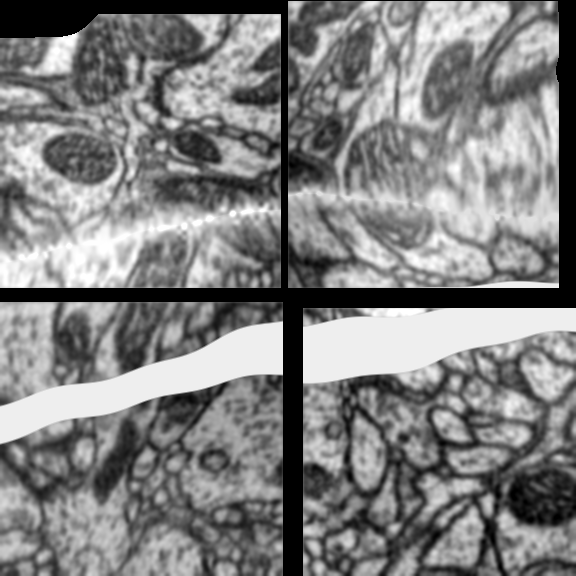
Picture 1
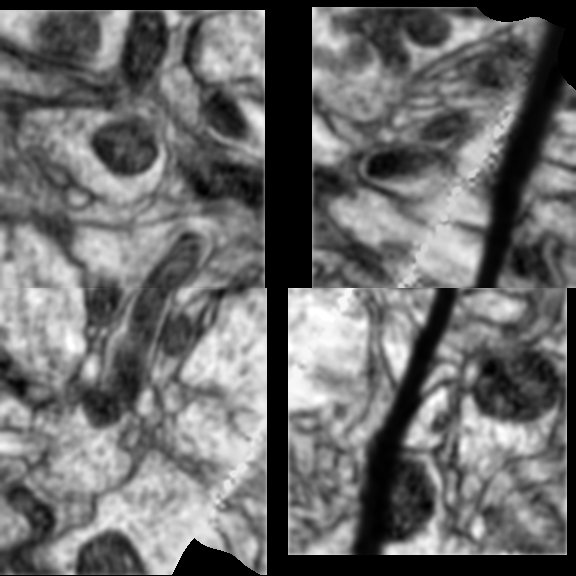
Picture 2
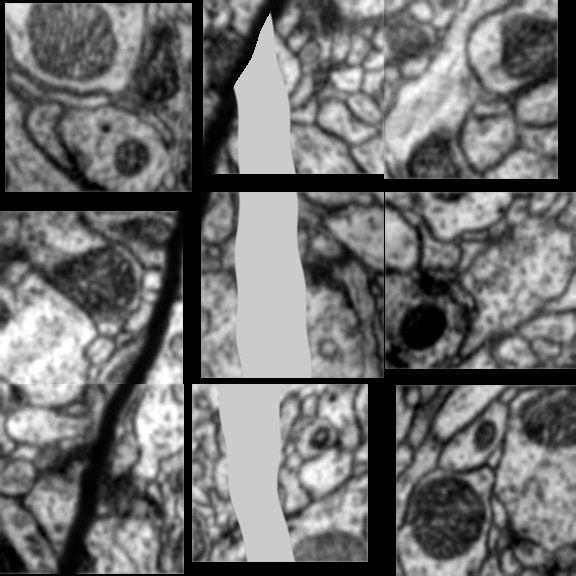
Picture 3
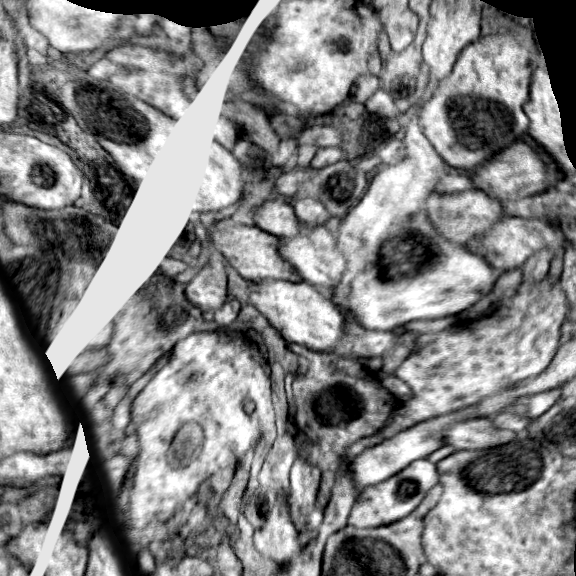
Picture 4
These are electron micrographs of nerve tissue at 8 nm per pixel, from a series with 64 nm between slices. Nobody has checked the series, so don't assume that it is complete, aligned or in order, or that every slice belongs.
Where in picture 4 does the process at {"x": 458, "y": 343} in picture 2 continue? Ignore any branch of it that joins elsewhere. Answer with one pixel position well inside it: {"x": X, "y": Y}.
{"x": 509, "y": 421}

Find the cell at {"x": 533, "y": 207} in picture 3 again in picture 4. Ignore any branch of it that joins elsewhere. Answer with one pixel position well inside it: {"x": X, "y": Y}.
{"x": 539, "y": 266}

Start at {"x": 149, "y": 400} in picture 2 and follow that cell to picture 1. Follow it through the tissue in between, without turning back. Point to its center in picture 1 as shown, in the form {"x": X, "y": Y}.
{"x": 144, "y": 465}

